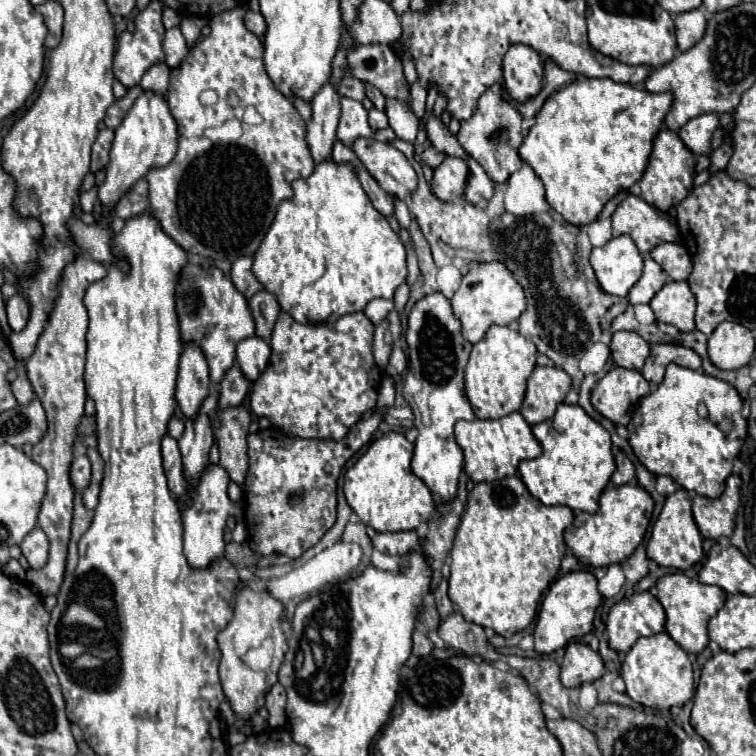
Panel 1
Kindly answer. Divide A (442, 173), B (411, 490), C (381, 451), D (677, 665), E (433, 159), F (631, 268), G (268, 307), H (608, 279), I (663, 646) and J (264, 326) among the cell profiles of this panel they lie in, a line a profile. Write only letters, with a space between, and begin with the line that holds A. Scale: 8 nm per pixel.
A
B C
D I
E
F H
G J

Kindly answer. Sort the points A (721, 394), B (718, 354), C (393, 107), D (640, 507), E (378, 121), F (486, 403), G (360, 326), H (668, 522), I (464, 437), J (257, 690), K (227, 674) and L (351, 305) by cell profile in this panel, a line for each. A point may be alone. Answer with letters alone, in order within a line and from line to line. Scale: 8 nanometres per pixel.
A
B
C
D
E
F
G
H
I
J K
L

